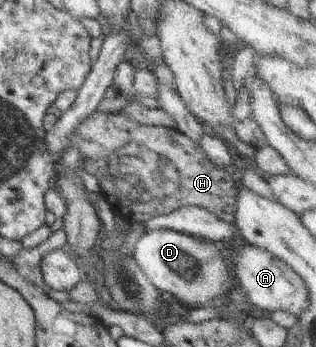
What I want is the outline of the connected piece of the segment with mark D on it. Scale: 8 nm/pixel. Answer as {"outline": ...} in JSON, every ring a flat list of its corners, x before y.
{"outline":[[170,229,149,230,135,244,132,258,157,289,171,293,173,297,180,299,184,306,200,307,210,303,211,299,227,296,231,291,233,271,227,269,226,250,219,250,211,241,199,241,195,236]]}

